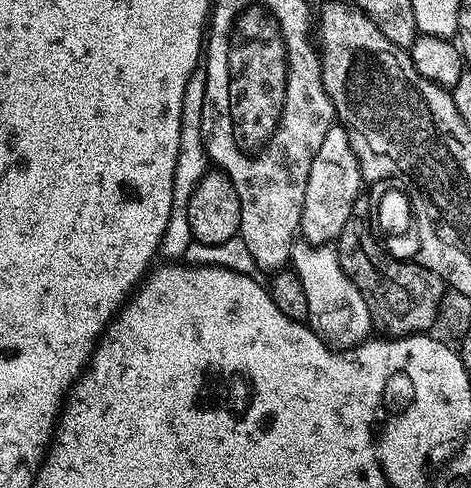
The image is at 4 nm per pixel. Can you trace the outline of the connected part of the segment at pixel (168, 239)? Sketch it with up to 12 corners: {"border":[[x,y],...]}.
{"border":[[206,71],[184,87],[173,213],[160,241],[166,262],[193,242],[186,205],[207,170],[202,141]]}

